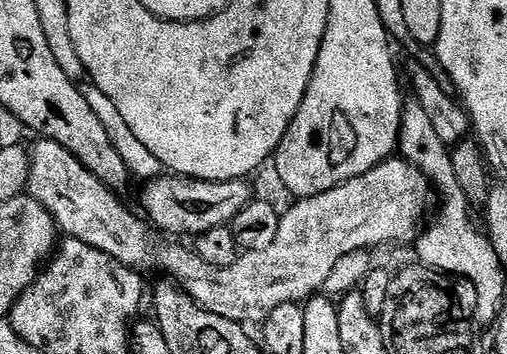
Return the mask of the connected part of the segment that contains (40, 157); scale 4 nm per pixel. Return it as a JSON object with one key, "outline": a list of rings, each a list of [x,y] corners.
{"outline":[[[39,138],[37,142],[38,144],[36,144],[34,148],[31,146],[28,151],[30,156],[28,194],[36,201],[40,201],[44,205],[44,209],[48,209],[48,213],[54,219],[55,225],[63,236],[84,241],[84,245],[92,245],[92,249],[100,249],[100,253],[108,253],[108,257],[120,261],[123,265],[131,267],[136,272],[163,271],[163,273],[166,274],[163,276],[169,277],[173,282],[177,283],[182,290],[188,293],[188,297],[192,297],[192,301],[198,307],[202,307],[208,313],[216,313],[216,317],[224,317],[228,321],[243,325],[251,325],[250,323],[261,325],[266,322],[268,313],[272,313],[272,309],[276,309],[279,305],[288,305],[289,303],[301,304],[303,301],[319,294],[319,292],[323,290],[325,282],[328,281],[328,277],[331,276],[332,269],[334,269],[335,266],[339,264],[339,260],[347,256],[348,253],[356,253],[358,250],[371,250],[371,248],[374,247],[386,247],[387,245],[393,245],[392,243],[413,244],[423,230],[424,224],[427,222],[426,210],[430,207],[430,191],[432,195],[432,184],[429,179],[424,177],[424,173],[420,173],[420,169],[416,169],[407,159],[391,157],[385,159],[380,165],[368,169],[368,173],[360,173],[360,177],[352,177],[352,181],[344,181],[344,185],[336,185],[336,189],[328,189],[319,195],[313,195],[307,199],[299,199],[291,202],[291,207],[288,208],[287,211],[283,210],[281,212],[282,220],[280,221],[280,230],[276,232],[276,241],[272,241],[272,245],[268,245],[268,249],[247,251],[239,254],[238,259],[232,265],[228,265],[227,267],[213,267],[205,263],[205,261],[198,256],[197,250],[190,248],[189,251],[188,248],[181,247],[181,245],[178,244],[181,242],[170,241],[174,243],[161,243],[160,240],[153,239],[153,237],[150,236],[150,231],[152,232],[151,226],[147,222],[144,222],[143,216],[141,214],[138,214],[139,216],[133,215],[133,213],[118,200],[121,198],[119,198],[115,192],[111,191],[110,188],[105,187],[77,157],[72,153],[68,153],[68,149],[56,145],[56,141],[52,141],[51,139]]]}

